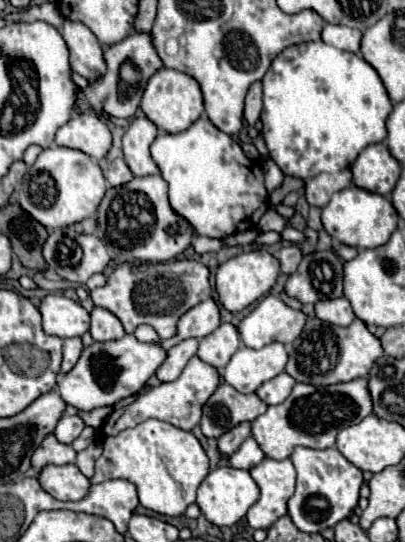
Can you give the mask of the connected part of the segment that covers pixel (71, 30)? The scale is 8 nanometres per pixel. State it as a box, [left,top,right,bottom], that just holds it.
[62,20,106,82]

